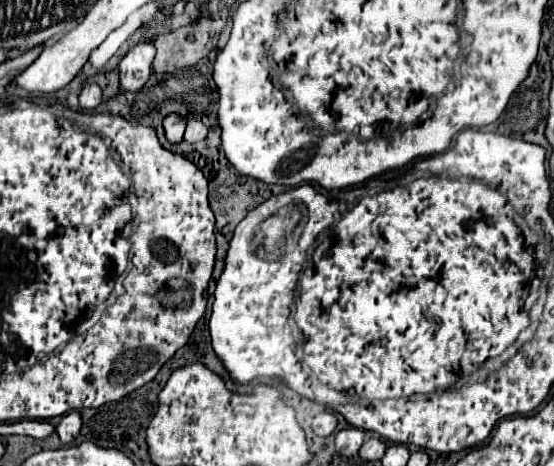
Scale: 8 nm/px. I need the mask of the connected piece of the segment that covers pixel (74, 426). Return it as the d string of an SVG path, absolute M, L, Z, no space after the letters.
M72 411L72 413L64 415L64 419L56 427L62 443L66 443L66 445L70 445L78 437L80 429L82 429L82 415L78 411Z

